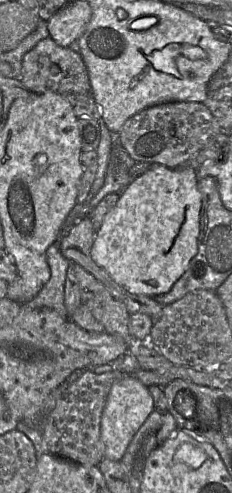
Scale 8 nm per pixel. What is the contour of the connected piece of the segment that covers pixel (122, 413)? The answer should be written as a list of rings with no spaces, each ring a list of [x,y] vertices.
[[[131,375],[113,383],[106,398],[100,426],[102,455],[112,461],[121,461],[129,443],[149,414],[155,409],[148,386]]]

